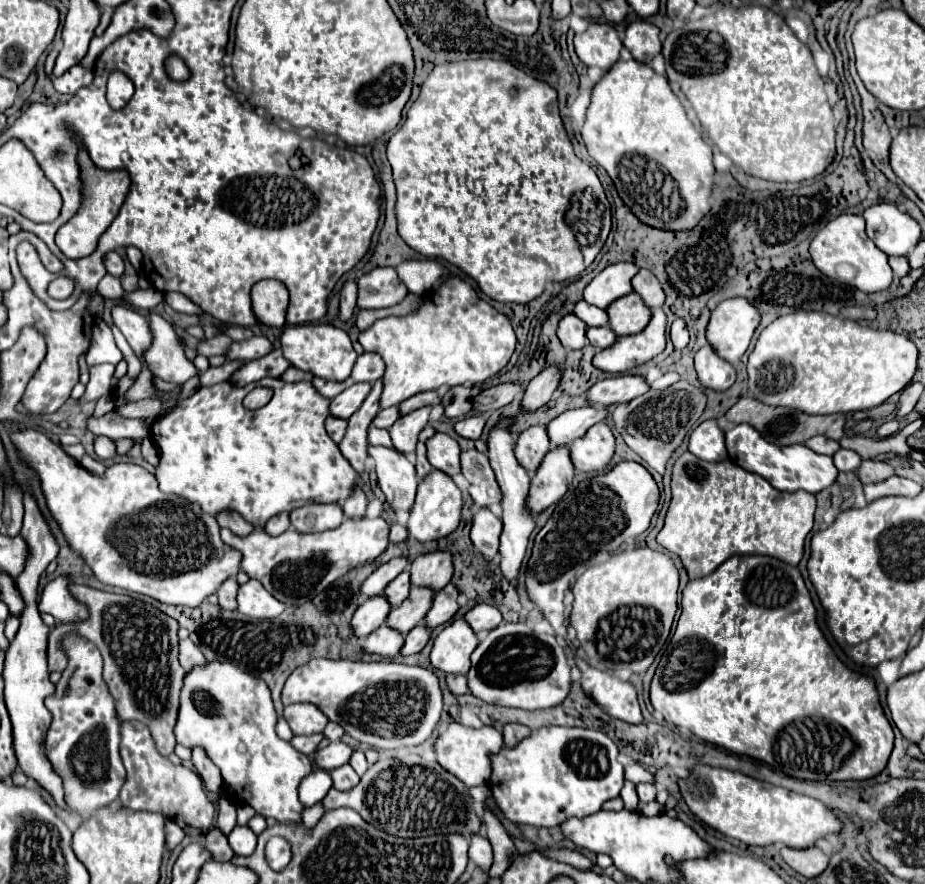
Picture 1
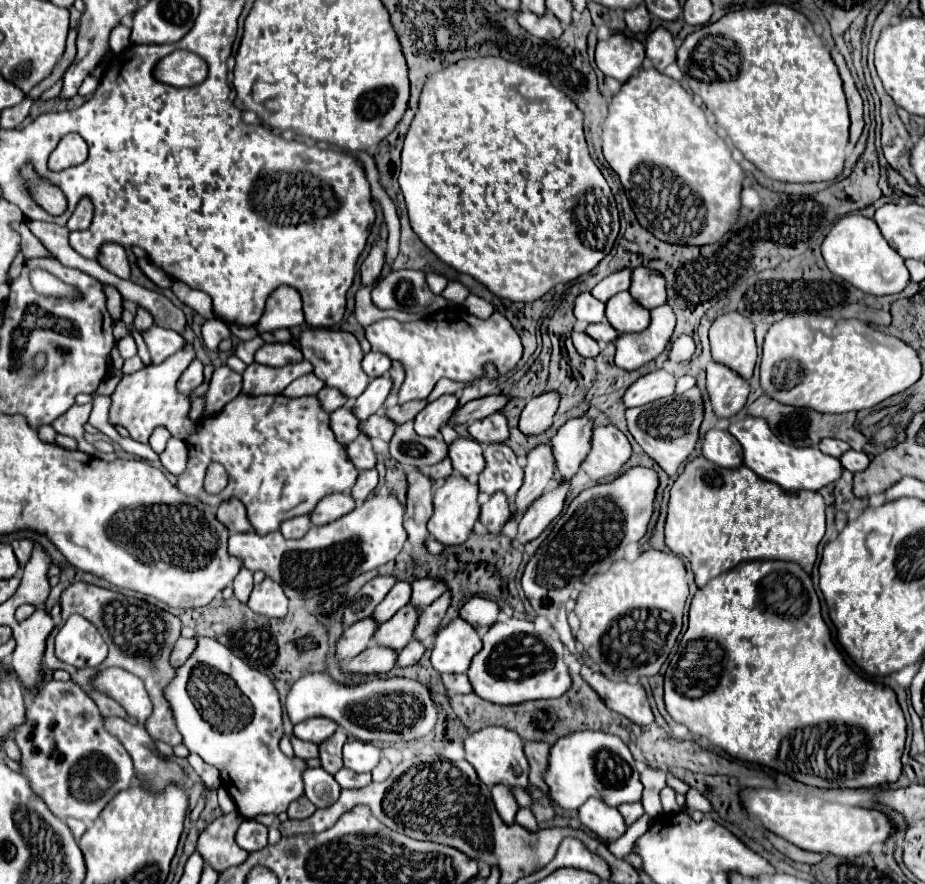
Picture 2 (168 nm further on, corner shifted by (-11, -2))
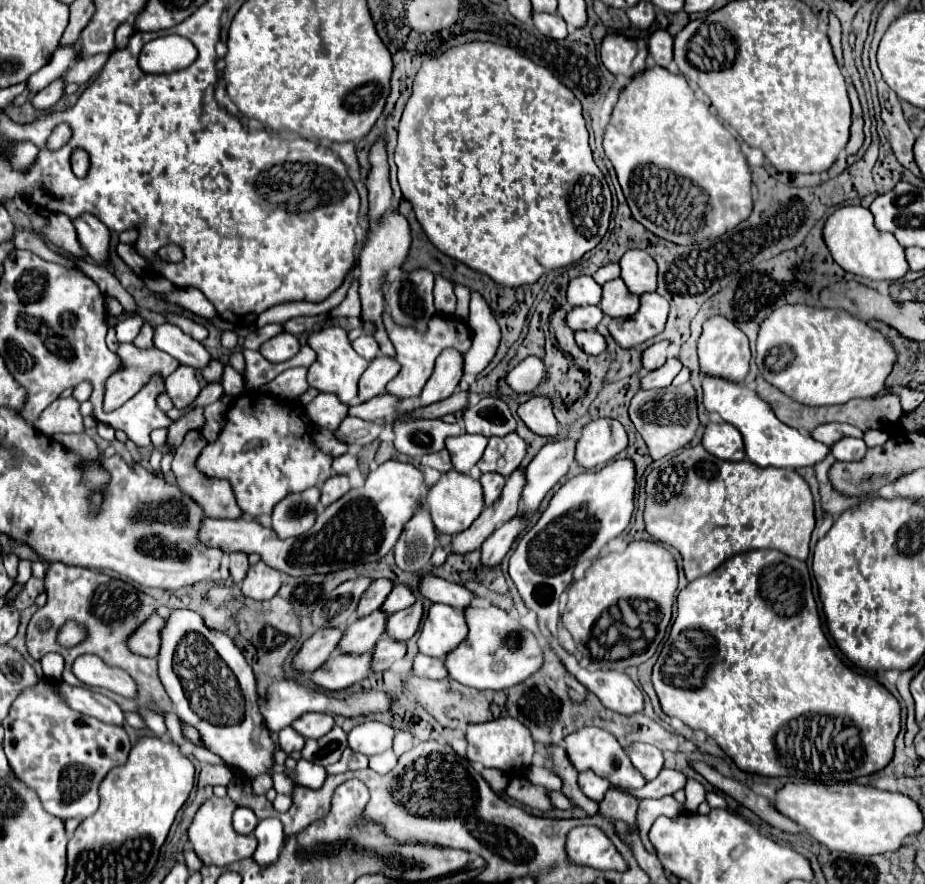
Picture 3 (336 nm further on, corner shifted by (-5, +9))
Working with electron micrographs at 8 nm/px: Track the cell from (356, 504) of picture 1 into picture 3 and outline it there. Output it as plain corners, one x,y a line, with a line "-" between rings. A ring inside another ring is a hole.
346,453
346,455
342,455
342,457
336,457
332,467
334,467
336,473
346,475
346,473
350,473
352,469
358,469
358,457
352,455
352,453

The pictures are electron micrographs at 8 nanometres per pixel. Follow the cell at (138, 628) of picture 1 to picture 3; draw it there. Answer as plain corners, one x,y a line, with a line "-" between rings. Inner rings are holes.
52,563
48,567
44,585
46,585
48,601
46,601
46,605
42,609
38,609
34,613
34,617
28,623
28,633
26,633
28,653
38,661
46,653
58,651
66,661
62,681
68,683
68,685
76,685
76,687
80,685
80,681
70,671
74,659
78,655
84,655
84,653
94,653
100,659
104,659
108,665
122,667
124,671
128,671
134,677
134,681
138,683
138,697
128,701
128,699
124,699
124,697
120,697
120,695
116,695
116,693
112,693
108,689
102,689
102,687
96,687
94,691
100,691
106,697
110,697
112,701
116,701
122,707
124,713
140,713
142,709
150,709
156,715
172,713
172,705
170,705
168,695
164,693
164,687
160,685
160,679
158,679
158,673
156,673
156,665
158,665
156,659
136,655
128,647
128,639
132,637
132,633
150,615
156,613
158,601
152,599
150,595
146,595
144,591
138,591
130,583
124,583
120,579
112,579
112,577
108,577
104,573
90,571
90,569
84,569
84,567
68,567
64,563
-
68,619
80,621
80,623
84,623
88,627
88,639
84,643
80,643
78,647
70,647
70,649
60,647
56,643
56,633
58,633
60,625
64,621
68,621

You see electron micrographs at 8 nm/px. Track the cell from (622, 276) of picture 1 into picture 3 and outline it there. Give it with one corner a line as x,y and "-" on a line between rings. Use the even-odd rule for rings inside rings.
618,263
604,265
604,267
600,267
600,269
592,275
592,279
594,279
598,285
604,285
606,281
612,281
612,279
616,279
616,277
620,277
620,265
618,265

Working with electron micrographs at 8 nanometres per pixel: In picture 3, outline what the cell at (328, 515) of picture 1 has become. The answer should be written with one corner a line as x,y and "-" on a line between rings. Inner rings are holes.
332,475
324,485
322,485
322,495
320,495
320,503
324,507
328,507
330,503
338,501
342,495
346,495
350,491
350,481
346,475

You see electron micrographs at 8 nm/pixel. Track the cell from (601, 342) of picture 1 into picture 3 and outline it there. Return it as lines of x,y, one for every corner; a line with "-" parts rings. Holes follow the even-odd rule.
572,307
568,311
568,325
574,331
580,329
596,329
596,325
602,321
604,313
600,307

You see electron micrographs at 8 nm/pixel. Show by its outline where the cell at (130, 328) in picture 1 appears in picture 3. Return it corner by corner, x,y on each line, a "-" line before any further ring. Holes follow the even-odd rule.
162,323
154,327
154,345
194,369
202,369
210,361
210,353
202,347
202,343
198,343
172,323

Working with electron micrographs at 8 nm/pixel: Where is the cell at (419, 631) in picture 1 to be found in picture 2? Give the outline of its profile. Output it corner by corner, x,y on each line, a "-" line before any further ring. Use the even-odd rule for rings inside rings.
410,640
410,644
406,644
406,648
402,648
402,652
398,652
398,658
396,658
396,666
400,668
406,668
406,666
412,666
416,664
422,654
424,654
424,646
418,642
418,640

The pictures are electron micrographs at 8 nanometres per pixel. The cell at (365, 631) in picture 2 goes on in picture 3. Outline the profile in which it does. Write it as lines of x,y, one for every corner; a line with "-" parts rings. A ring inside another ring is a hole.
334,627
318,629
308,641
304,641
302,649
294,657
294,665
302,673
316,671
338,649
338,643
340,643
342,635
344,635
342,629
334,629

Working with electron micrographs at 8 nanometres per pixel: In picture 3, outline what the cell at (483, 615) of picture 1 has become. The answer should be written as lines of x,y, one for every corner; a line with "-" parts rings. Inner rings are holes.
424,573
422,583
420,583
420,593
428,597
434,603
444,603
454,609
468,609
472,605
474,593
468,591
466,587
460,587
456,583
440,581
438,577
430,577
430,573

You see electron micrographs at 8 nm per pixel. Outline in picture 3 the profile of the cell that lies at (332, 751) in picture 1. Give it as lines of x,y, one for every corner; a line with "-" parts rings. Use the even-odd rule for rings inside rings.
364,721
348,733
348,747
354,753
362,753
370,757
390,749
392,737
394,737
394,729
390,725
380,721

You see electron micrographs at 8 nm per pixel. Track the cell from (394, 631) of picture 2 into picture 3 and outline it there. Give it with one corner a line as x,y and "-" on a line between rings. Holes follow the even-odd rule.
378,609
376,613
370,613
368,617
356,619
346,631
340,641
340,649
346,653
366,653
372,651
378,643
378,639
386,633
388,615

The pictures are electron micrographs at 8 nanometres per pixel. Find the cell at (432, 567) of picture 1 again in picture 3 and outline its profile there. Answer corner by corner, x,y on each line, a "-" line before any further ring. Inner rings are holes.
398,583
398,585
392,589
392,593
388,595
388,599
384,601
382,609
392,615
392,613
396,613
396,611
400,611
400,609
406,609
406,607
412,605
414,601
416,601
416,595
412,593
412,589
410,589
408,585
404,585
404,583

